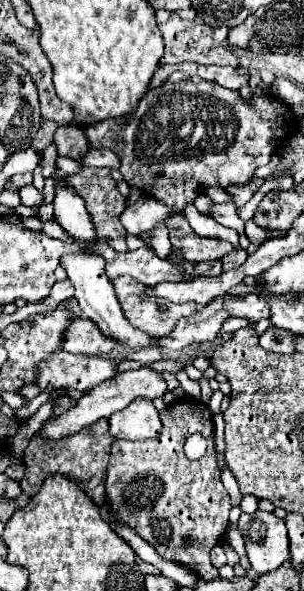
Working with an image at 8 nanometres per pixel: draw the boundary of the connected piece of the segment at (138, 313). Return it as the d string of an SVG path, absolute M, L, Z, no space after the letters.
M115 277L113 279L113 285L115 285L117 299L121 303L123 315L129 319L129 323L135 329L141 329L149 337L167 337L167 333L171 333L173 325L177 325L177 321L181 317L189 317L189 313L195 313L197 311L197 305L191 303L191 301L177 305L177 303L165 301L161 297L155 297L155 293L151 293L151 287L145 287L141 283L133 281L133 277Z

